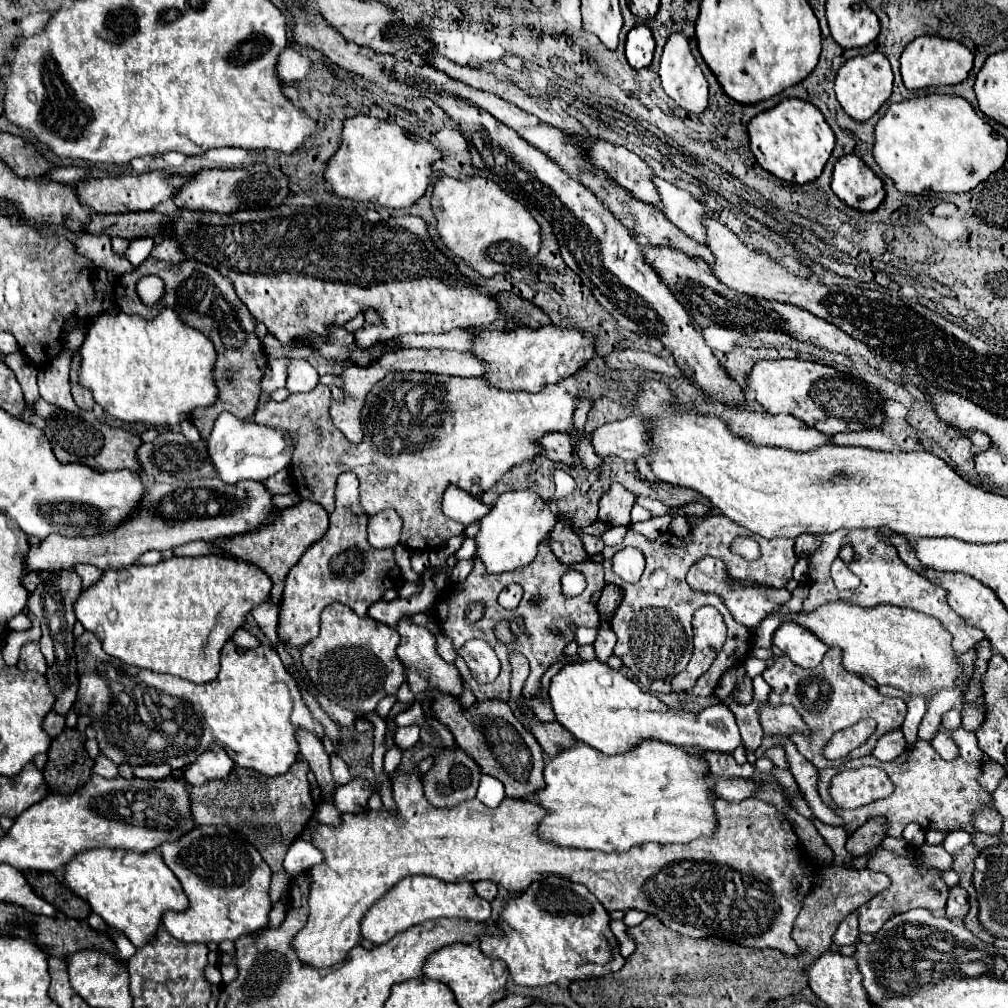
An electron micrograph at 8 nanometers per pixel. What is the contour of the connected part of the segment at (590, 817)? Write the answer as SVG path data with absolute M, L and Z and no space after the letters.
M645 740L633 746L633 750L615 756L605 756L583 742L575 742L569 750L547 758L543 770L545 788L535 792L537 804L545 808L537 836L551 844L593 848L601 852L625 852L647 842L689 844L699 836L711 836L717 822L713 816L713 794L705 778L707 770L707 762L703 758L689 754L683 748L669 746L667 742Z

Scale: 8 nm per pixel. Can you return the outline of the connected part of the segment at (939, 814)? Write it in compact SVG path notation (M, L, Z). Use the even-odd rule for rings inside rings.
M917 740L909 750L897 756L893 762L877 762L873 756L865 756L865 758L849 760L837 766L835 770L833 768L819 770L819 796L825 804L829 804L829 808L833 808L837 816L843 818L843 826L847 832L855 832L867 820L879 816L887 820L885 836L901 838L903 828L909 822L917 822L923 830L941 830L949 834L961 830L965 824L973 824L975 814L979 814L983 808L993 808L993 794L979 784L981 772L983 772L981 762L965 762L961 756L957 756L955 760L943 760L929 742ZM861 766L879 766L881 770L885 770L891 782L895 784L895 790L891 796L883 800L875 800L863 808L839 810L837 806L833 806L833 800L829 796L829 782L833 778L833 772L861 768Z

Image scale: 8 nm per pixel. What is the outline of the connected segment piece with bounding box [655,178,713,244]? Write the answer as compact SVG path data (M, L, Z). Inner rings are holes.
M655 178L657 190L661 194L661 200L665 204L663 212L665 216L681 228L689 238L705 244L705 218L713 218L713 214L707 212L707 208L697 202L687 190L681 190L661 178Z

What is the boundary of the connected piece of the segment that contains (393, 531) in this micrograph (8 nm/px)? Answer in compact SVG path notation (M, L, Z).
M383 510L381 514L369 516L367 538L373 548L393 548L399 542L401 518L393 510Z

